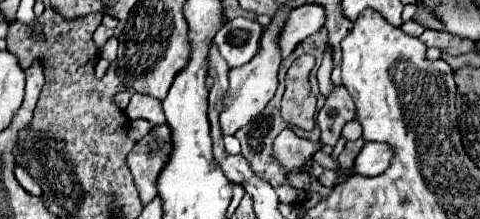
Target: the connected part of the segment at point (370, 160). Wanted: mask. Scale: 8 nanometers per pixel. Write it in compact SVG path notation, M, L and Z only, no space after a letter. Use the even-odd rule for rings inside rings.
M367 142L355 160L355 170L361 176L383 174L391 164L393 148L383 142Z

